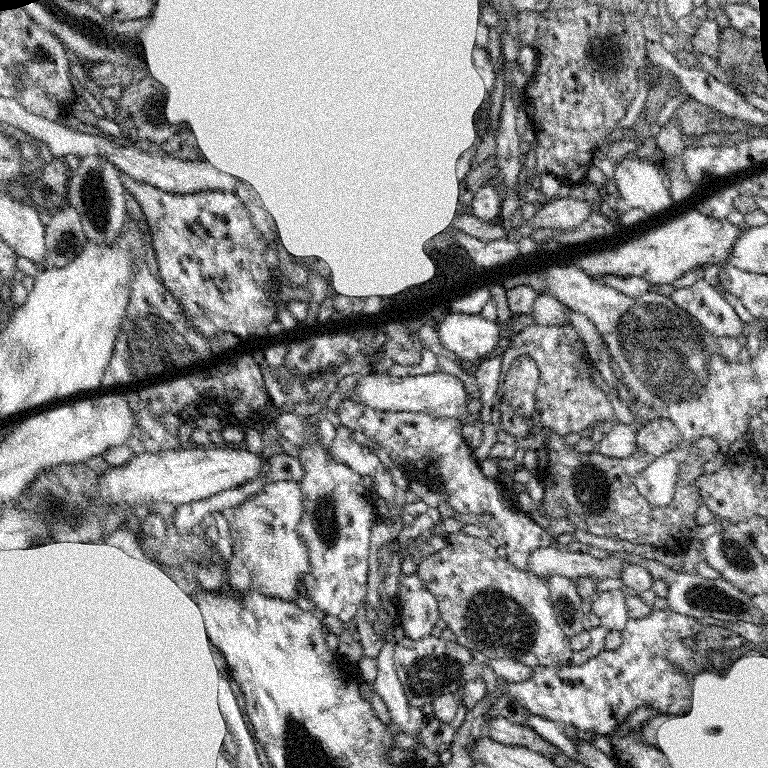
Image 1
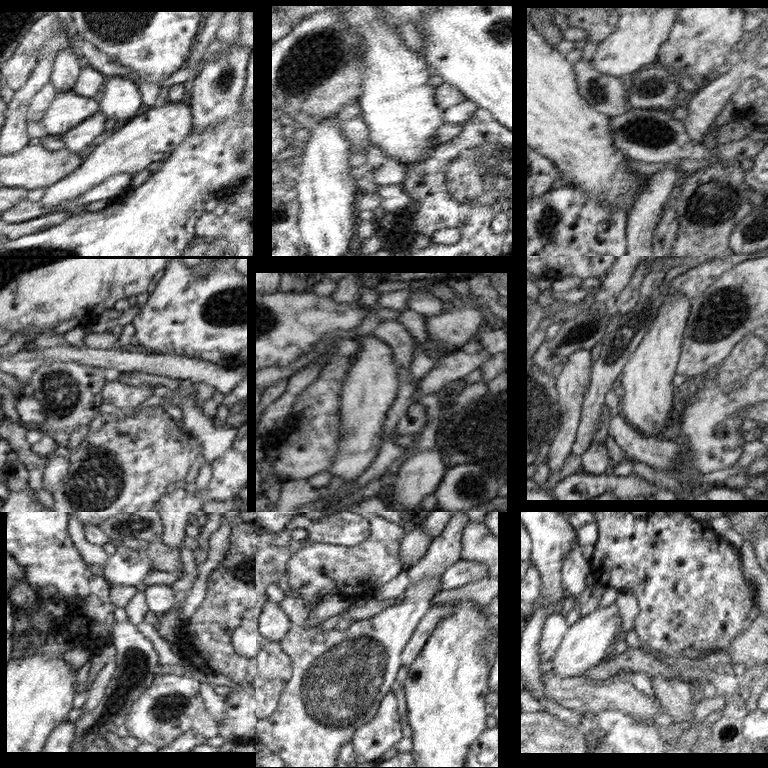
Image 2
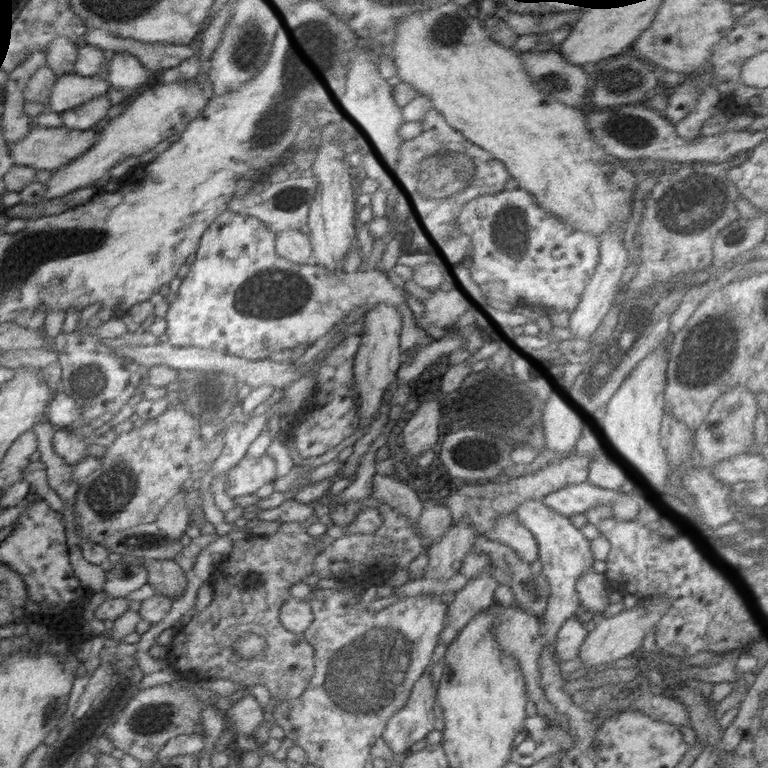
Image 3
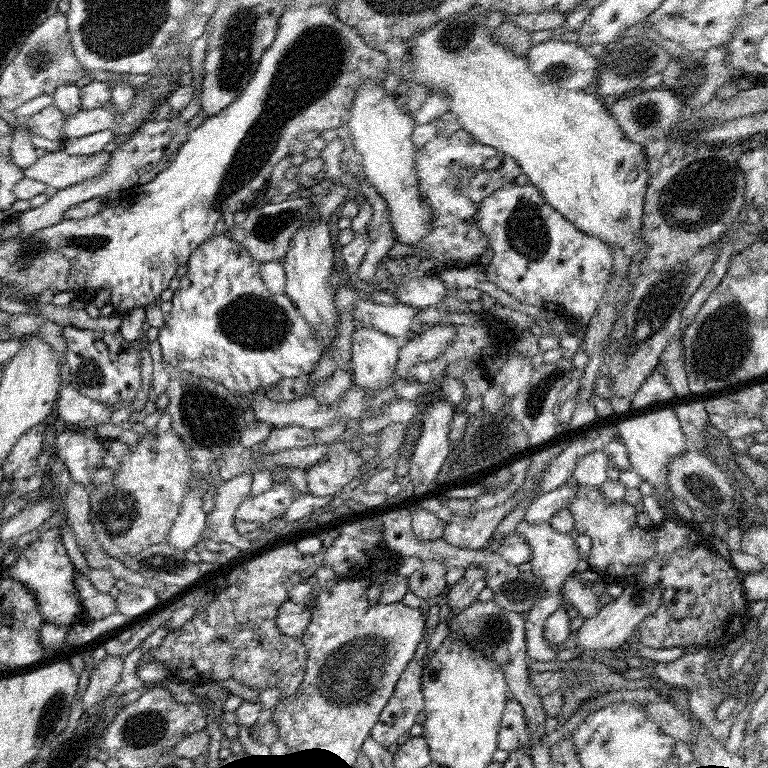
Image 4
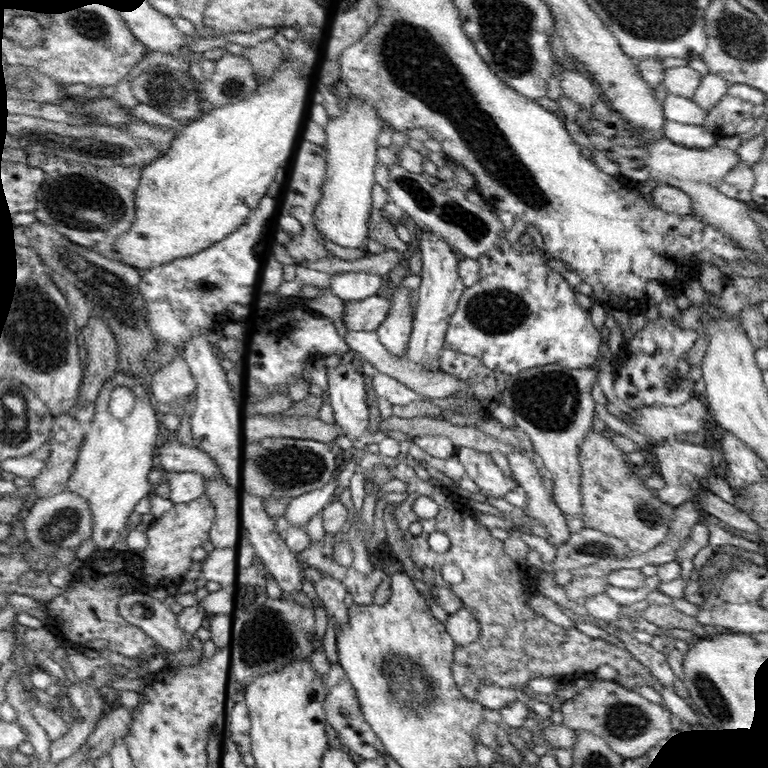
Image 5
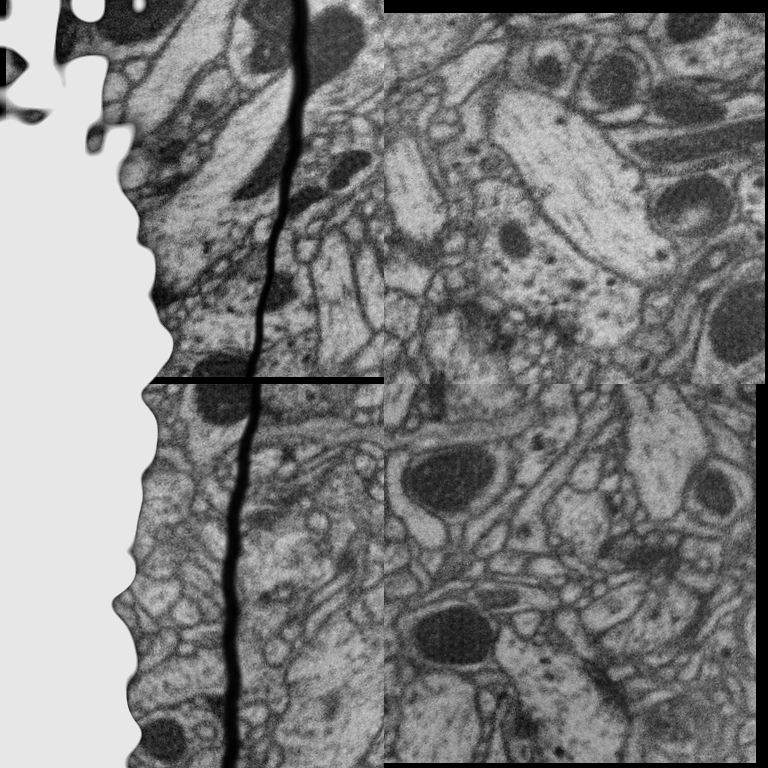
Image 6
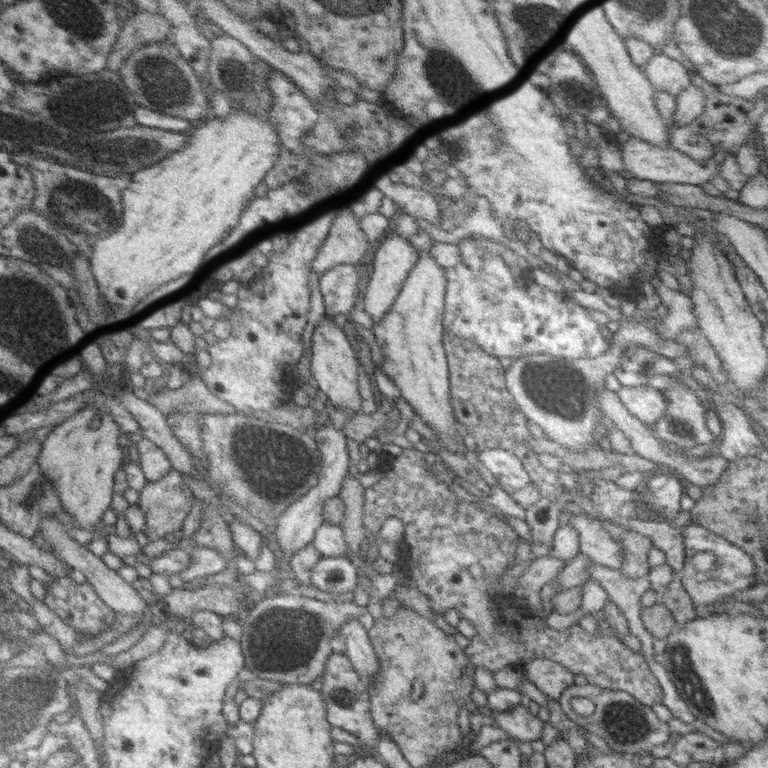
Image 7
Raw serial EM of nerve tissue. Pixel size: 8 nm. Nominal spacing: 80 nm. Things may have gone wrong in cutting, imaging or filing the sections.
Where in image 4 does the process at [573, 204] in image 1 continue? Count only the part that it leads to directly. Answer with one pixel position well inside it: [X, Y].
[579, 597]

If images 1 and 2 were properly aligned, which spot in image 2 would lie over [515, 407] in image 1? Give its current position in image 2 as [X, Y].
[314, 518]

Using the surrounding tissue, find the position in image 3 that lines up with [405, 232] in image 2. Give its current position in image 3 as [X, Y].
[393, 218]

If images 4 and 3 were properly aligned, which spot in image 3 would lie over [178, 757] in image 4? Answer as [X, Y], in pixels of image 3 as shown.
[183, 747]

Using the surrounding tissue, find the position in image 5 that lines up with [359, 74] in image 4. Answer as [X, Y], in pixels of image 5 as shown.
[370, 71]

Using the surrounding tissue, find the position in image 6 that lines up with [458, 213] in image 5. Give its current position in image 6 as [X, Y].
[306, 192]

